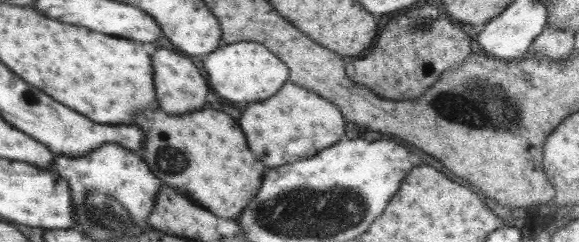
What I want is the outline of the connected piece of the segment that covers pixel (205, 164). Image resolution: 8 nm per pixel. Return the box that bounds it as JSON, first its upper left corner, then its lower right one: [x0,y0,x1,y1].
[134,108,266,220]

